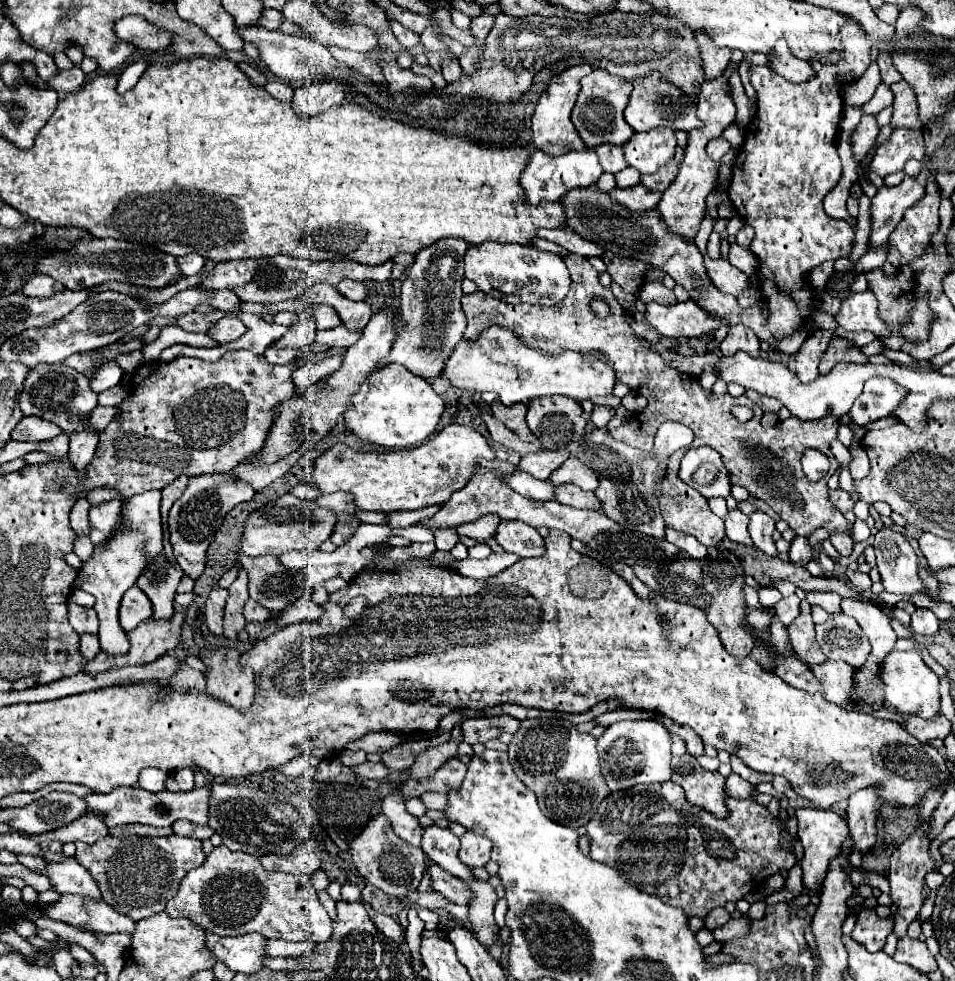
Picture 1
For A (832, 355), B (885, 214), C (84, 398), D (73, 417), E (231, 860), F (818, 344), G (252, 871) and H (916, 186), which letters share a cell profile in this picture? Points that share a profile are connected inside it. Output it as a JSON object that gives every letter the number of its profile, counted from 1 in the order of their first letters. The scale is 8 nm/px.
{"A":1,"B":2,"C":3,"D":3,"E":4,"F":5,"G":4,"H":2}

